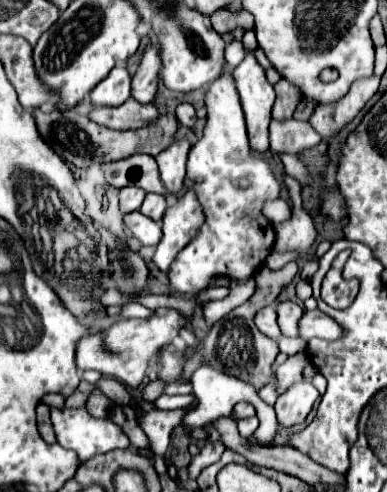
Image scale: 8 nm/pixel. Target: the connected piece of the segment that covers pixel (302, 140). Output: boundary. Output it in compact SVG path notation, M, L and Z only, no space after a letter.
M272 120L269 126L270 149L275 153L298 154L320 142L318 132L302 120Z

